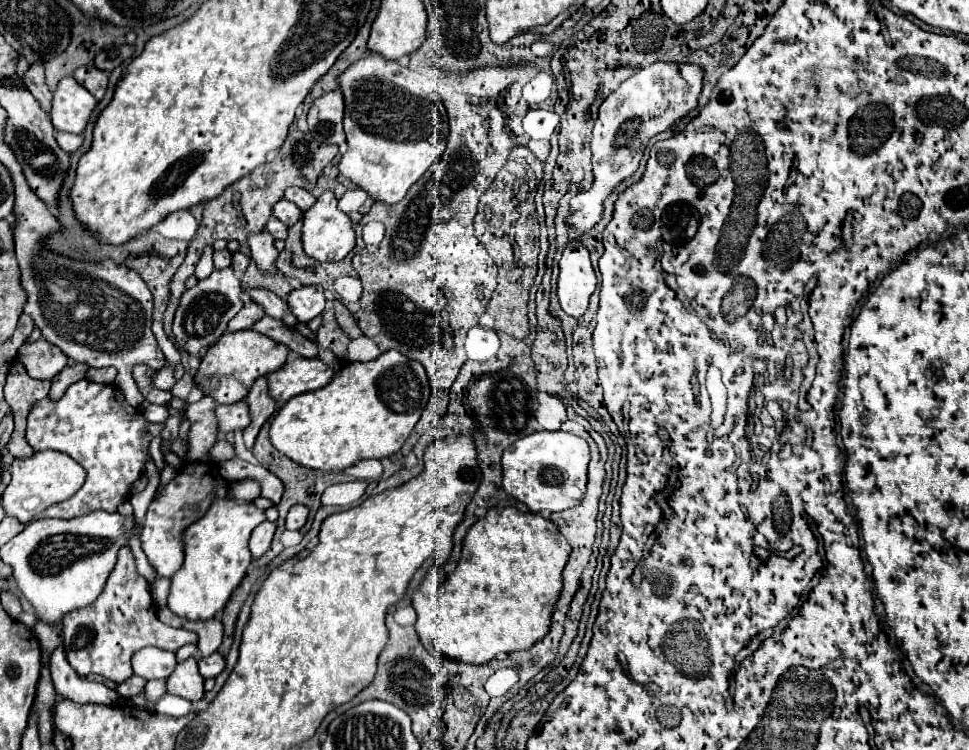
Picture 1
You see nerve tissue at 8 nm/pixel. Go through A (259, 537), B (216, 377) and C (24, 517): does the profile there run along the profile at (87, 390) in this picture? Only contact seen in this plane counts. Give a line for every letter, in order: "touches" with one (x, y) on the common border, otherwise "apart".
A: apart
B: apart
C: touches (76, 462)

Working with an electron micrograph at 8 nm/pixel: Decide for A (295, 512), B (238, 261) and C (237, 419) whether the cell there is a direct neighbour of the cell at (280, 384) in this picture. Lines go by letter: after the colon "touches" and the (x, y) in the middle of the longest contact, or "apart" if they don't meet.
A: apart
B: apart
C: apart

